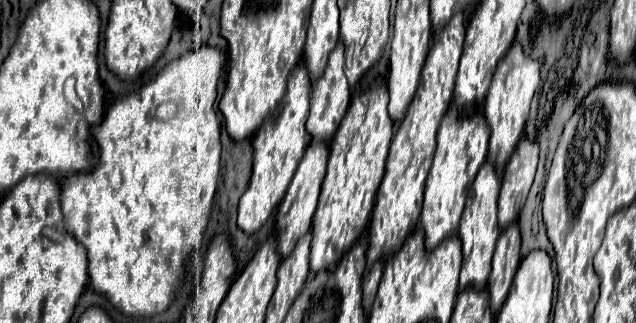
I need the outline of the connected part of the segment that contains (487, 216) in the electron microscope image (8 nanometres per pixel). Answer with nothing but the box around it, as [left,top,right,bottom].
[460,160,500,288]

